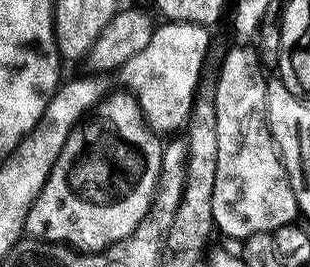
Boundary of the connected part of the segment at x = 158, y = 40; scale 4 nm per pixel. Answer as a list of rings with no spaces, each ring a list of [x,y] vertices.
[[[164,21],[162,25],[152,29],[149,44],[145,44],[145,48],[141,48],[125,67],[125,75],[131,81],[130,91],[138,99],[151,129],[156,132],[175,130],[178,126],[180,129],[190,118],[212,33],[208,27],[188,22]]]

